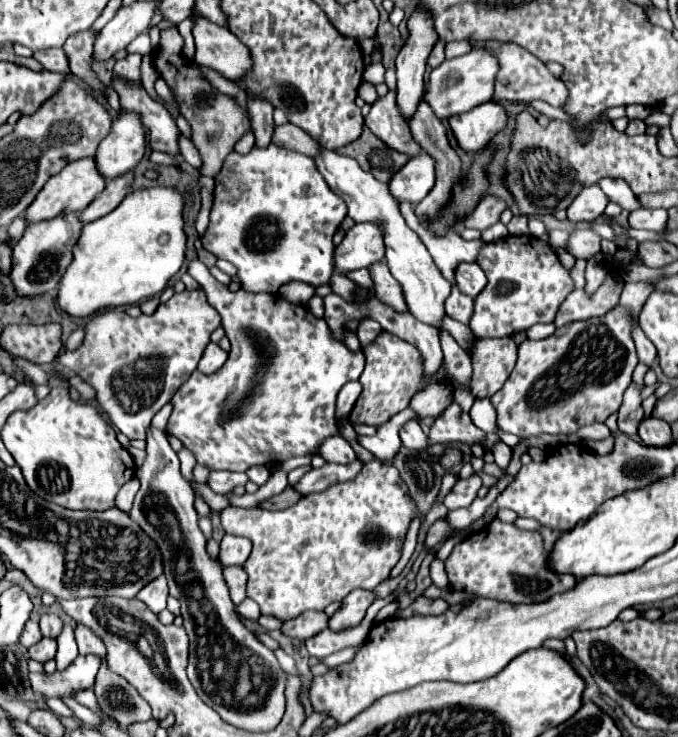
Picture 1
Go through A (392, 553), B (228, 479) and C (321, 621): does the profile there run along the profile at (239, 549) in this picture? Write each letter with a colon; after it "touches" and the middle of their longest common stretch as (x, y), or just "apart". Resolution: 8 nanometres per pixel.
A: touches (244, 537)
B: apart
C: apart

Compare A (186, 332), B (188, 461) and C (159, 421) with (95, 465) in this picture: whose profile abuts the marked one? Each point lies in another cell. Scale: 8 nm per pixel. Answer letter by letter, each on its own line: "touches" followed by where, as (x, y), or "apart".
A: touches (108, 420)
B: apart
C: apart

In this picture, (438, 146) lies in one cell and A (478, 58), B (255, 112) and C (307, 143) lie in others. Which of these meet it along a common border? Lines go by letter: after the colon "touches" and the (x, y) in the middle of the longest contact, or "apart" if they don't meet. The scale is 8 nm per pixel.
A: touches (432, 110)
B: apart
C: apart

